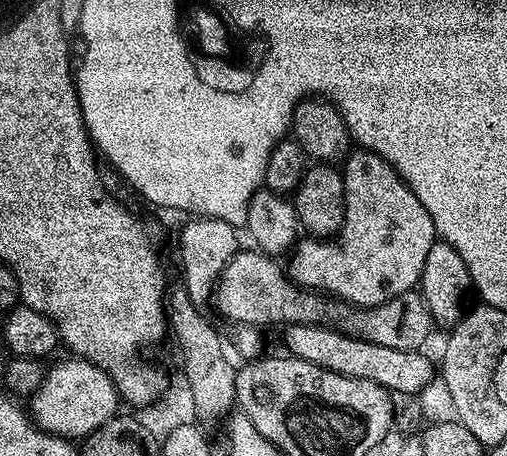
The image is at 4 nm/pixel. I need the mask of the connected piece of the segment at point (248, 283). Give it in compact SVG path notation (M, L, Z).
M244 248L235 254L231 261L220 271L218 280L213 286L213 305L227 321L236 321L239 327L264 327L263 325L326 325L334 327L348 335L357 335L360 341L381 343L381 347L393 347L397 351L420 350L423 340L434 328L434 321L422 294L418 290L397 295L380 305L352 307L345 301L328 299L324 294L310 289L300 289L290 276L285 275L274 256L254 248Z

